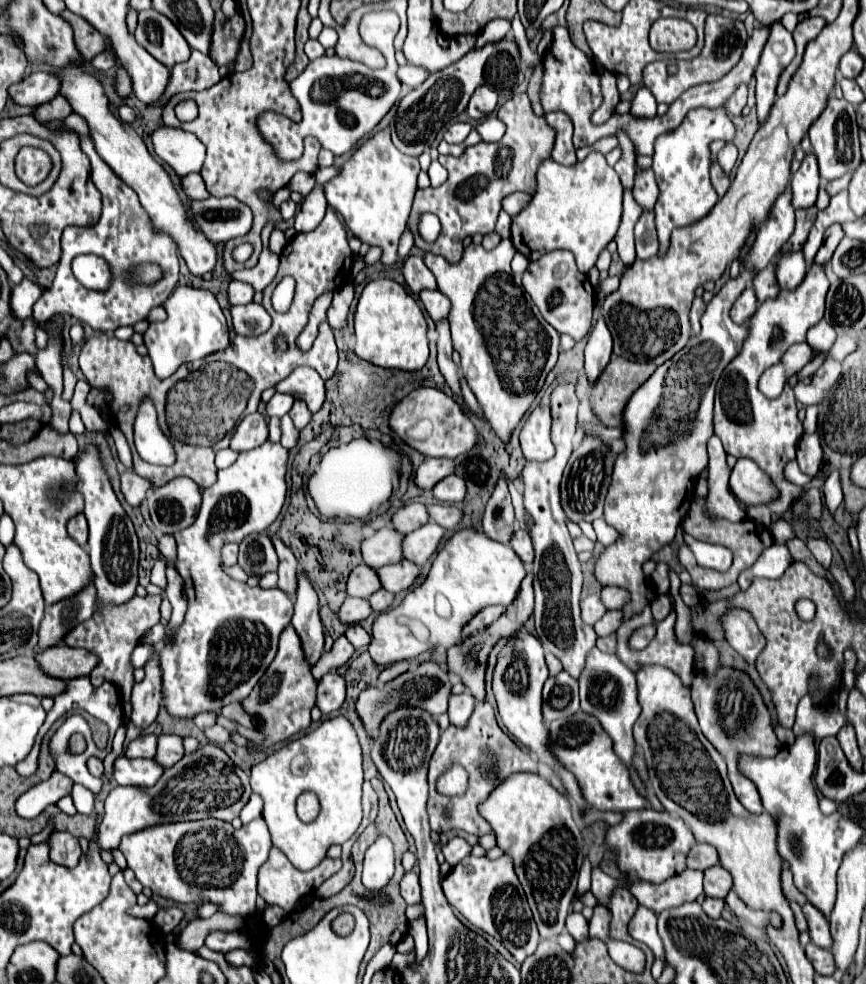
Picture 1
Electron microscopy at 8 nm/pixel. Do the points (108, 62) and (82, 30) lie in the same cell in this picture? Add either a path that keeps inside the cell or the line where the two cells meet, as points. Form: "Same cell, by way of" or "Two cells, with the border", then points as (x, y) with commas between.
Two cells, with the border (91, 61), (95, 56), (97, 56), (97, 54), (100, 54), (101, 52), (105, 51)

